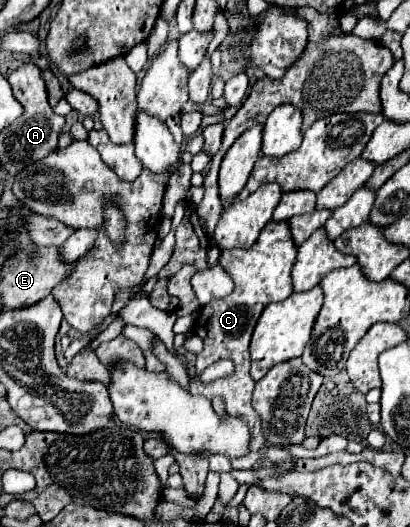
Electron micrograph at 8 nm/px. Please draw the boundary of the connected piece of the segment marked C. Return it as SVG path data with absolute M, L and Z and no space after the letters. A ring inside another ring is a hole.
M269 222L265 230L261 230L257 242L249 250L223 250L221 252L221 266L229 272L229 276L235 282L235 290L223 300L213 300L207 306L201 308L199 318L195 322L193 332L203 338L205 348L201 354L197 354L195 362L195 376L201 374L207 366L221 358L229 358L235 362L235 376L233 378L221 378L213 382L199 382L195 376L191 378L189 392L193 396L205 396L213 400L215 396L221 396L225 400L225 410L233 418L245 418L249 426L249 434L253 434L249 448L251 452L261 450L263 446L263 434L261 434L261 420L257 412L251 408L251 392L255 386L255 380L249 376L249 340L251 332L257 324L257 318L261 310L271 302L281 302L293 294L293 282L291 282L291 270L295 266L297 258L297 244L293 242L289 234L287 222Z

